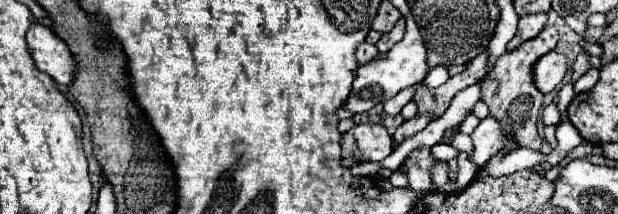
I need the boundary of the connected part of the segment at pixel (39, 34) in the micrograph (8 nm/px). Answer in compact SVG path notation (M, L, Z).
M32 23L26 41L40 71L54 77L60 85L68 85L72 77L76 77L76 63L72 63L72 55L68 55L68 45L62 39L56 39L46 25Z

